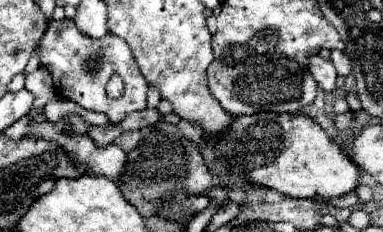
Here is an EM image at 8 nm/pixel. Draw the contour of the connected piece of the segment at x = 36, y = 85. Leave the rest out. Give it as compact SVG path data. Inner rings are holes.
M38 67L36 71L26 75L26 89L32 93L34 91L34 107L32 109L40 109L46 105L46 95L54 91L52 87L52 77L50 71L46 67Z

